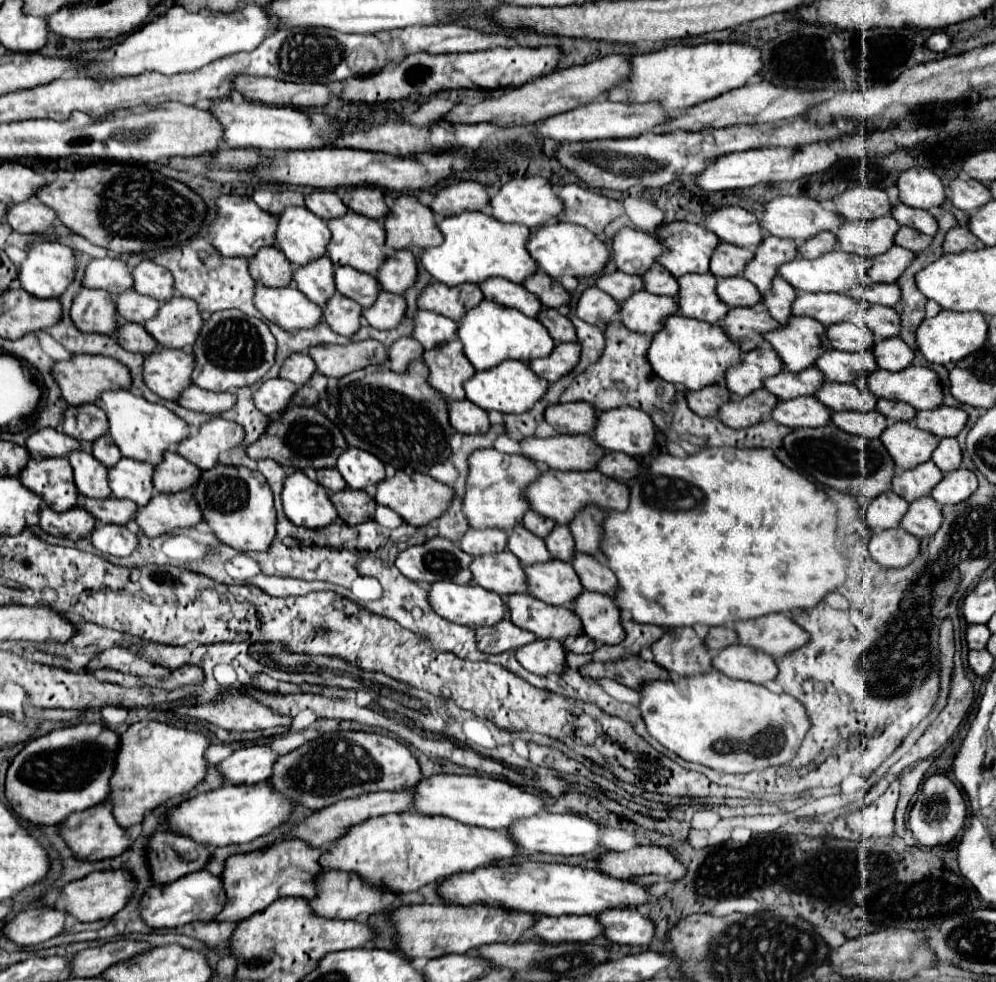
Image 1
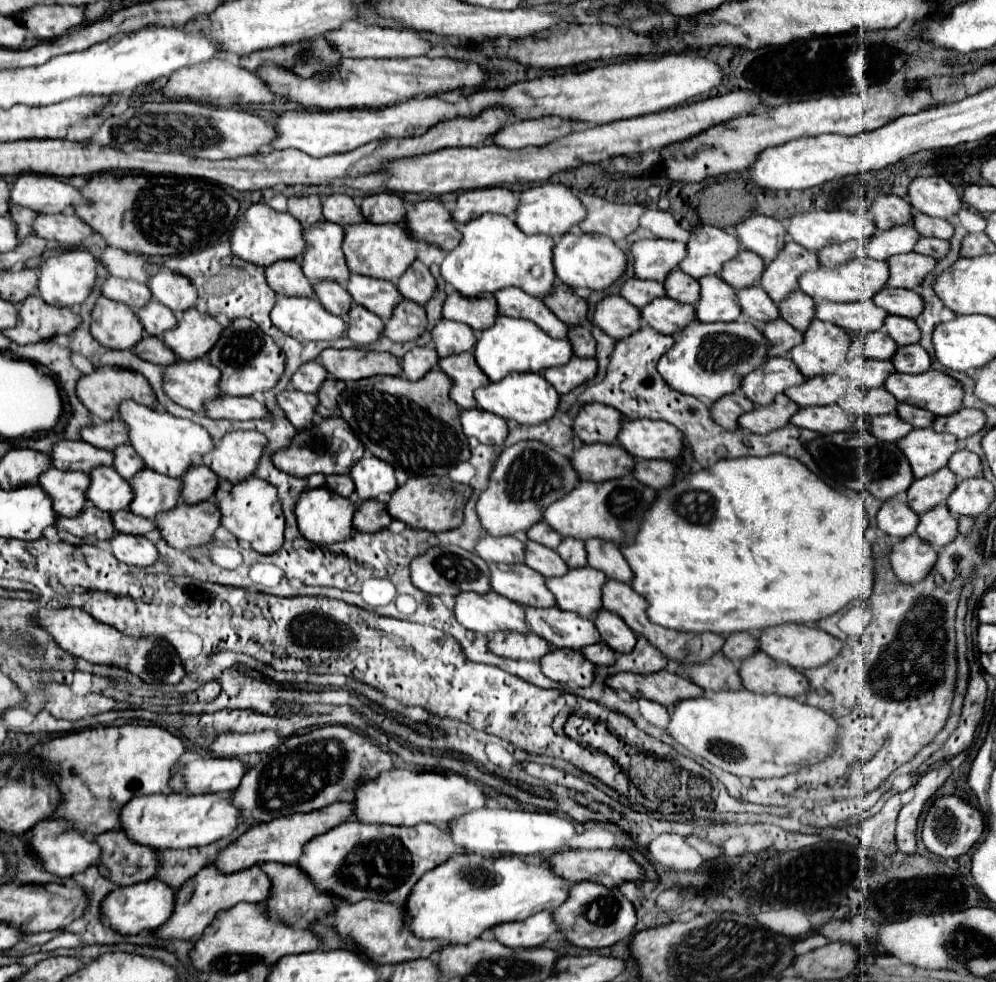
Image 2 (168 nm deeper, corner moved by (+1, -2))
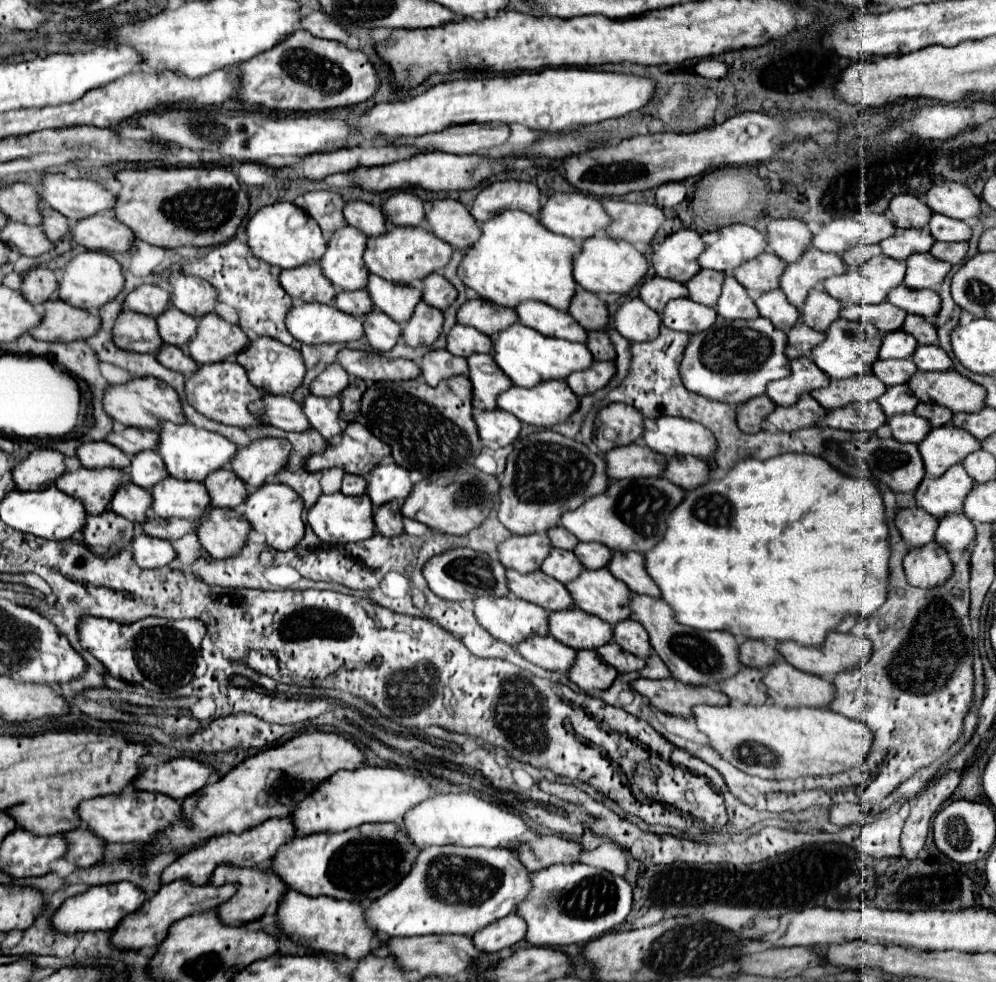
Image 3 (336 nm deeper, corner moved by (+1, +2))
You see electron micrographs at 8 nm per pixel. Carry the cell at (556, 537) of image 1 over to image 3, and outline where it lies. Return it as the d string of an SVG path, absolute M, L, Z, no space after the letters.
M578 542L574 548L574 554L582 562L582 566L590 570L602 568L610 560L610 548L598 542Z

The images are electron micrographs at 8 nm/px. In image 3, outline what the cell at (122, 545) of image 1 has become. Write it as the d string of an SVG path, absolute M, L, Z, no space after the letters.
M134 534L130 542L130 552L140 568L150 568L150 570L162 568L176 558L176 552L168 540L160 540L144 534Z

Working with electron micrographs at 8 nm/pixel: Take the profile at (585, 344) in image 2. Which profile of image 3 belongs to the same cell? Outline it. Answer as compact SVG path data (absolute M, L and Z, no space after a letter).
M604 330L588 332L586 346L592 352L594 360L612 360L612 356L616 356L616 352L612 348L612 342L610 342L610 338L608 338L608 334Z

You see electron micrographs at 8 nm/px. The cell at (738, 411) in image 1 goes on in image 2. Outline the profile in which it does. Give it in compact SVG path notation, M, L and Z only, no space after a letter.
M778 394L770 406L758 406L756 410L740 416L740 428L754 434L770 434L790 422L790 418L800 410L800 406L788 400L786 394Z

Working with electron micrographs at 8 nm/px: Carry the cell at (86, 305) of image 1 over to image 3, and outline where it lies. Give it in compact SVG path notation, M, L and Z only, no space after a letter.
M132 310L120 312L112 328L112 340L118 348L132 352L156 352L162 344L156 332L156 320Z

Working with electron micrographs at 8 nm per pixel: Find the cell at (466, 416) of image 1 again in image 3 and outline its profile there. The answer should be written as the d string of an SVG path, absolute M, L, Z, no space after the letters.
M476 410L474 422L478 426L480 440L486 442L486 446L508 446L518 438L520 432L520 420L504 410Z

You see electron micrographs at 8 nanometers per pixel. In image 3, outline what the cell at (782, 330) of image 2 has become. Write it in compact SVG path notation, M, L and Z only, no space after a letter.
M796 322L792 328L784 330L788 336L788 346L786 346L786 358L798 358L798 356L808 356L808 352L824 340L824 332L816 332L808 328L802 322Z

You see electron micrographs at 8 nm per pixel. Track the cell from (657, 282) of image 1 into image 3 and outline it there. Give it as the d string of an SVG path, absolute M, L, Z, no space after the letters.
M700 270L692 276L692 280L684 282L688 288L688 298L706 306L714 306L720 296L720 284L722 284L724 272L716 270Z

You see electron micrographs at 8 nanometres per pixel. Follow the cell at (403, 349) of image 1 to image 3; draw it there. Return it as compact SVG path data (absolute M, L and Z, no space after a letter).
M430 350L420 362L420 376L428 386L436 386L440 380L446 380L454 374L464 374L464 358L452 356L448 350Z

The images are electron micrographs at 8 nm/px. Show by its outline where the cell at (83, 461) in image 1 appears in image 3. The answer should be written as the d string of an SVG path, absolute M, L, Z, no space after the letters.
M126 482L116 488L116 492L110 500L110 510L114 510L118 516L124 516L126 520L138 524L140 520L146 520L148 504L152 504L150 492L132 482Z

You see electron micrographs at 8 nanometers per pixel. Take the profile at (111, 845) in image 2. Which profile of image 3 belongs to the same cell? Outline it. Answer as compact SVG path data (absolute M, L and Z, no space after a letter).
M84 826L72 834L68 832L68 836L72 836L72 852L66 856L68 862L74 862L78 868L92 868L102 862L106 842L100 836Z

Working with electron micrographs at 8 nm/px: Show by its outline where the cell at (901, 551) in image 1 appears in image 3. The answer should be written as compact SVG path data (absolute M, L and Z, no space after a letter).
M928 542L920 548L912 548L904 556L904 572L910 586L934 588L948 580L952 574L952 562L944 548L936 542Z

